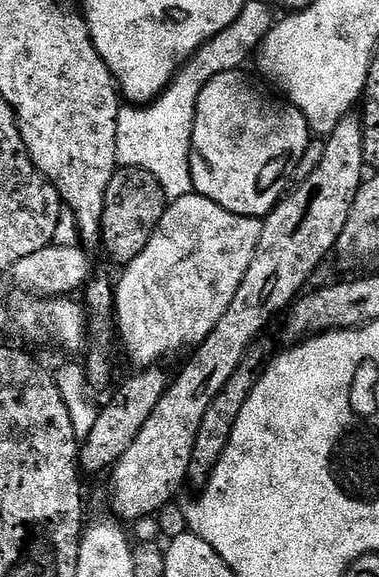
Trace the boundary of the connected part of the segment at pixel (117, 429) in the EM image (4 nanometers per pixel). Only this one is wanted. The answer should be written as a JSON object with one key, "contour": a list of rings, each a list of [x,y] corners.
{"contour":[[[143,370],[138,374],[140,376],[131,376],[119,388],[119,393],[99,408],[99,417],[97,422],[93,422],[93,430],[89,430],[85,443],[81,448],[81,468],[86,472],[103,472],[115,467],[115,463],[133,446],[133,438],[141,434],[141,426],[149,422],[149,414],[161,402],[161,398],[167,392],[169,383],[166,377],[159,370]]]}

